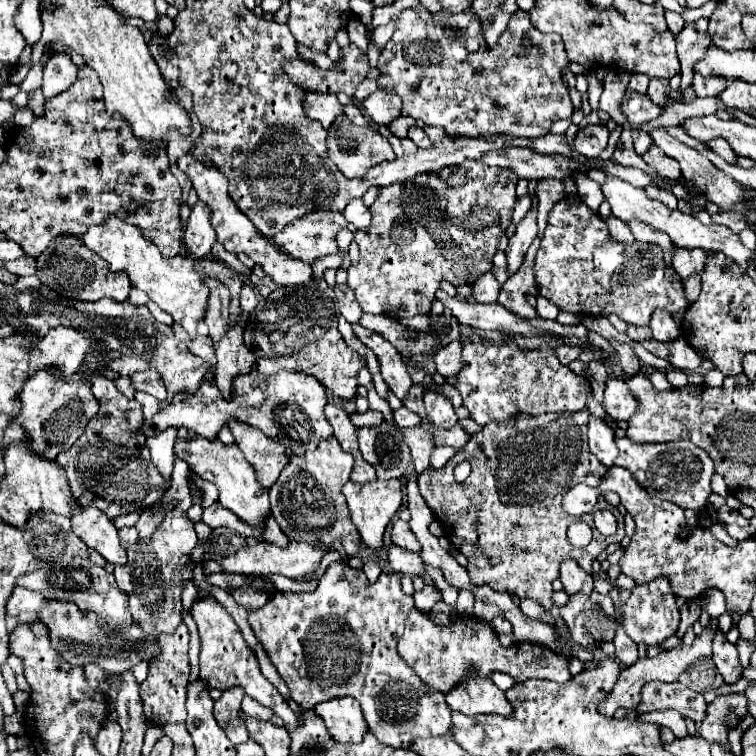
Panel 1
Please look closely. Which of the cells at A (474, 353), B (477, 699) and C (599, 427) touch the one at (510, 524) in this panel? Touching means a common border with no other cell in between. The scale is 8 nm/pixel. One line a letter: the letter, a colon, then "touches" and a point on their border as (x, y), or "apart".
A: touches (533, 415)
B: apart
C: touches (590, 449)

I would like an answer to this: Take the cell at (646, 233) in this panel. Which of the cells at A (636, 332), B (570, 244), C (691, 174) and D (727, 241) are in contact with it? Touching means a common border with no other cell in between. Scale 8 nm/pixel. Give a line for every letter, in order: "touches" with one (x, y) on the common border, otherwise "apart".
A: apart
B: touches (650, 244)
C: apart
D: touches (654, 227)

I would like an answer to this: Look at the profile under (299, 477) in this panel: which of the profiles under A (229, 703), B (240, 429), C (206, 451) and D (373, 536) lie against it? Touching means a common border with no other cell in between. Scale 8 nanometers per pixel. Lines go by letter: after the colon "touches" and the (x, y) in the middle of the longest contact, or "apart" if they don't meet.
A: apart
B: touches (283, 468)
C: touches (269, 502)
D: touches (350, 515)

